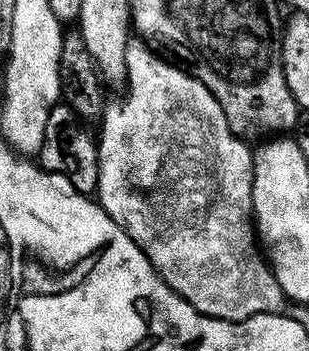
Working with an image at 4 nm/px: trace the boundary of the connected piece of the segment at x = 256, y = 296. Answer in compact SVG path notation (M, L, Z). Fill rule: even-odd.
M129 40L125 45L125 76L123 82L125 99L122 102L110 101L102 110L99 119L101 138L99 134L96 139L97 188L95 191L96 197L99 199L99 205L109 213L111 220L115 220L115 224L124 228L125 233L131 236L131 240L135 240L135 244L145 253L157 275L174 292L183 296L183 300L187 300L187 304L194 306L199 313L228 322L242 322L256 314L282 313L287 306L285 293L283 288L279 288L279 280L275 280L273 270L269 267L255 233L253 220L254 151L251 149L250 143L231 132L231 128L227 124L227 116L223 116L223 108L219 104L219 100L215 100L213 93L199 79L194 78L188 69L182 68L172 61L169 61L170 63L164 62L160 58L162 55L150 49L144 41L136 41Z

